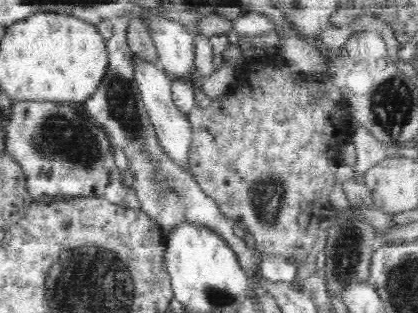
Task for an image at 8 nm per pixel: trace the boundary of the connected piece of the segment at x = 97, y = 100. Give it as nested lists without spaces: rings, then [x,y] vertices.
[[[116,16],[112,21],[114,35],[107,41],[109,50],[109,70],[101,86],[93,96],[86,101],[87,113],[102,124],[113,144],[123,150],[128,160],[128,171],[134,175],[133,187],[138,193],[140,206],[144,212],[161,227],[166,237],[174,226],[180,222],[199,222],[207,226],[212,232],[219,234],[224,242],[236,253],[240,266],[251,278],[258,278],[260,258],[255,248],[250,248],[244,238],[234,235],[234,225],[231,220],[218,208],[213,198],[210,198],[198,185],[198,181],[190,170],[184,171],[182,166],[173,163],[173,160],[163,152],[157,141],[156,131],[147,117],[146,108],[141,101],[141,93],[135,86],[135,68],[130,60],[130,48],[127,44],[127,26],[133,16]]]

